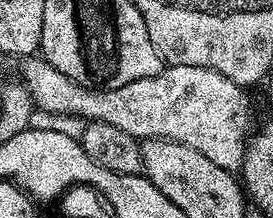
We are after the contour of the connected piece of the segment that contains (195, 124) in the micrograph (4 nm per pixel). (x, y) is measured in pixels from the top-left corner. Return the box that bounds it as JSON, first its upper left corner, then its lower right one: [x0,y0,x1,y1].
[20,57,249,172]

